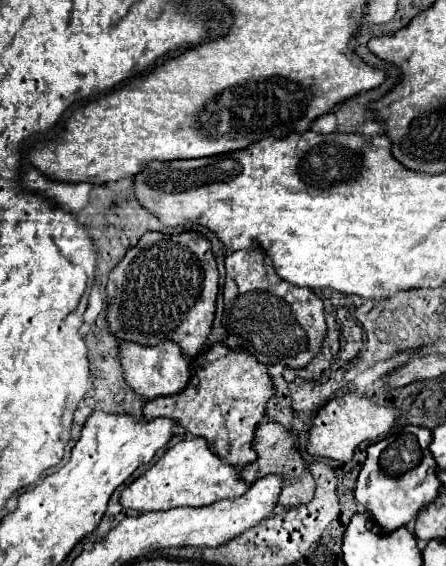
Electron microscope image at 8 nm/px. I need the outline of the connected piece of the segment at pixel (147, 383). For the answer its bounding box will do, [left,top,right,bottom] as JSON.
[121,340,191,400]

